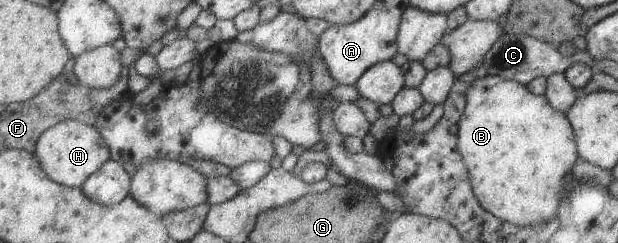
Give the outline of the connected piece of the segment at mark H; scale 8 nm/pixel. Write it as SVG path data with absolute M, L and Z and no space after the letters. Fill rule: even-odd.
M78 119L65 120L45 130L37 142L36 154L52 180L72 188L84 185L92 174L112 159L111 148L101 131Z

